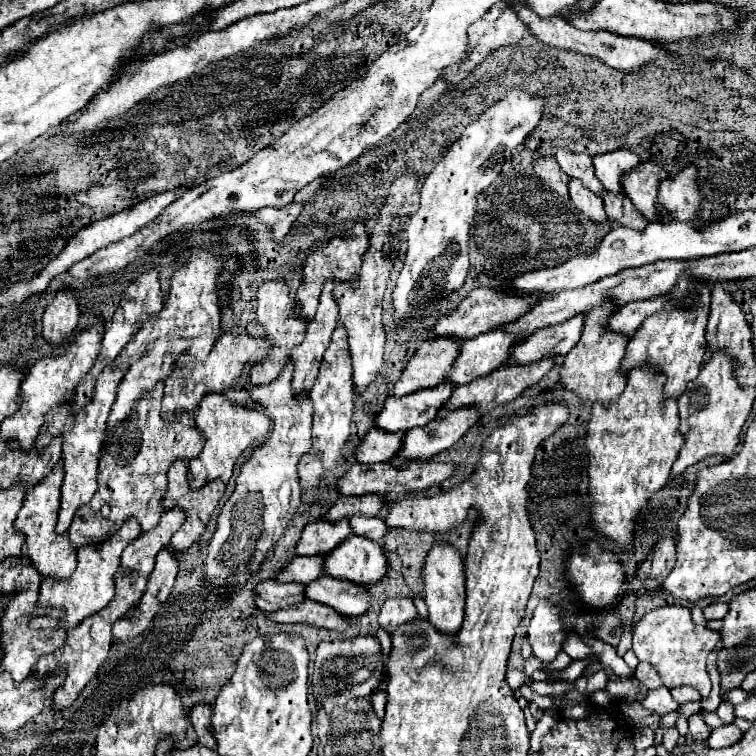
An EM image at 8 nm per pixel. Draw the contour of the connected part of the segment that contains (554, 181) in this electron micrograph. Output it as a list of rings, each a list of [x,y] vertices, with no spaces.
[[[538,158],[538,162],[534,162],[534,172],[556,194],[562,194],[564,198],[568,198],[568,182],[570,182],[570,178],[560,170],[560,166],[558,166],[558,162],[554,158]]]

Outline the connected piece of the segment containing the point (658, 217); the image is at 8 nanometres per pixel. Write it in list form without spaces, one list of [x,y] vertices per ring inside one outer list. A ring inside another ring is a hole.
[[[642,162],[640,170],[624,176],[624,194],[648,222],[662,222],[662,212],[658,210],[658,186],[664,178],[668,178],[666,170],[648,162]]]

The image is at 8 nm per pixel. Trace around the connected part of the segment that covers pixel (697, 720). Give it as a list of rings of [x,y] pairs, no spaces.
[[[692,714],[688,718],[688,726],[690,726],[690,734],[694,736],[694,740],[700,742],[700,744],[706,744],[706,738],[708,738],[710,728],[704,724],[704,720],[700,718],[700,714]]]

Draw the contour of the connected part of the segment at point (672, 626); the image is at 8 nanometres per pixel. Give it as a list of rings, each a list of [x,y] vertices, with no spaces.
[[[662,606],[644,614],[644,618],[634,626],[632,648],[638,658],[650,662],[660,672],[666,688],[686,684],[698,690],[702,698],[706,698],[712,690],[712,682],[706,670],[706,658],[714,650],[718,640],[718,632],[708,630],[706,626],[696,626],[692,622],[690,610],[686,606]]]

